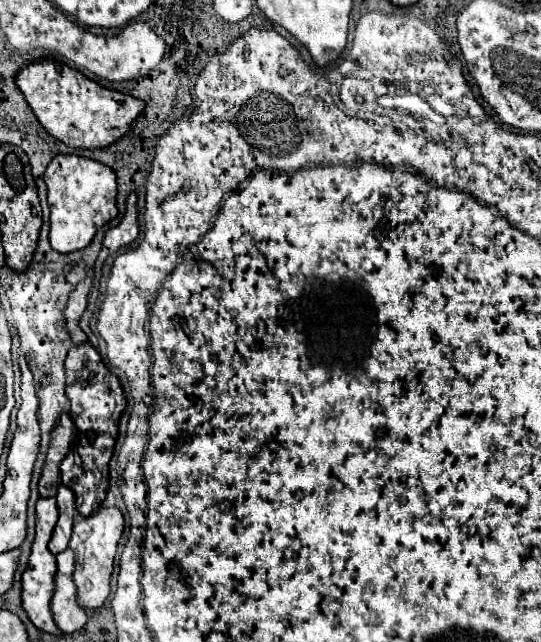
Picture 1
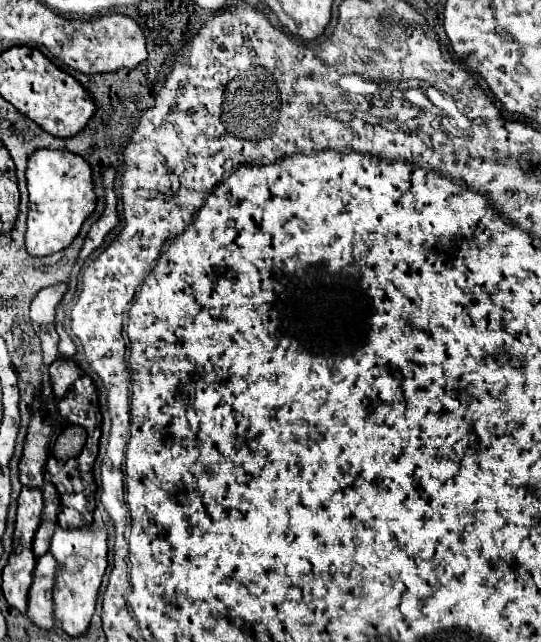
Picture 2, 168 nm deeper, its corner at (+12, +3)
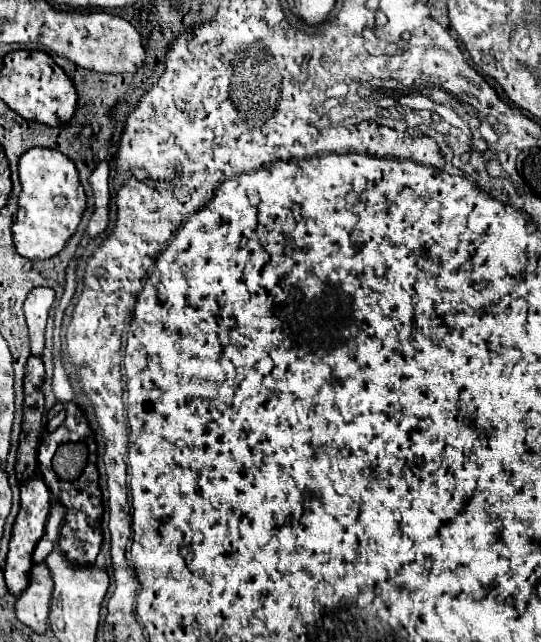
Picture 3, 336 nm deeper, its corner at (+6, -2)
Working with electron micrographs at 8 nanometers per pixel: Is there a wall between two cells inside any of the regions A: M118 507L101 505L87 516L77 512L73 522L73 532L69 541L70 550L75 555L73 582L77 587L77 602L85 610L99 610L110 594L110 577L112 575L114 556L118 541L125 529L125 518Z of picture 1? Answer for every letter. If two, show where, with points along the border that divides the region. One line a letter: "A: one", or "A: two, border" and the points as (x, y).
A: one

